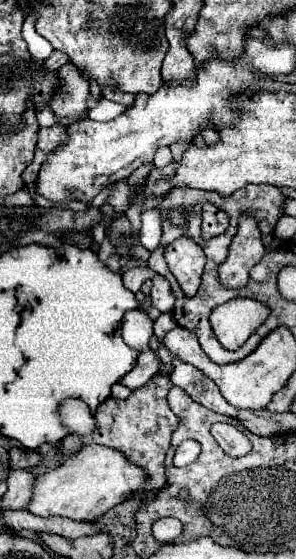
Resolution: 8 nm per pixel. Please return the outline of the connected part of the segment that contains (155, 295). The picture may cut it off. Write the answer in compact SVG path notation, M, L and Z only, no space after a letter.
M153 275L153 289L151 289L151 303L161 311L171 311L173 309L173 303L175 303L175 297L169 289L169 283L165 277L161 275Z

